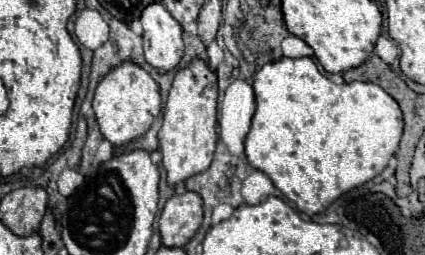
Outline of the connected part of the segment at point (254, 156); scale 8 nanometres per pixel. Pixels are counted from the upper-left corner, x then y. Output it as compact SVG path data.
M281 58L277 62L269 62L265 64L257 74L255 74L255 82L253 82L253 90L255 90L255 102L257 102L257 108L255 108L255 114L253 114L253 124L251 124L251 130L247 134L247 140L245 140L245 156L249 160L249 164L261 172L265 172L273 184L283 192L283 196L288 201L295 205L295 208L309 216L313 214L319 214L323 212L331 202L335 202L341 194L349 192L351 188L357 188L369 180L373 180L377 174L381 174L385 168L387 168L387 162L389 158L395 154L395 150L399 148L399 140L401 140L401 134L403 134L403 114L401 114L401 108L399 104L379 86L379 84L373 84L373 82L331 82L328 76L321 74L317 70L317 64L313 62L313 58Z

